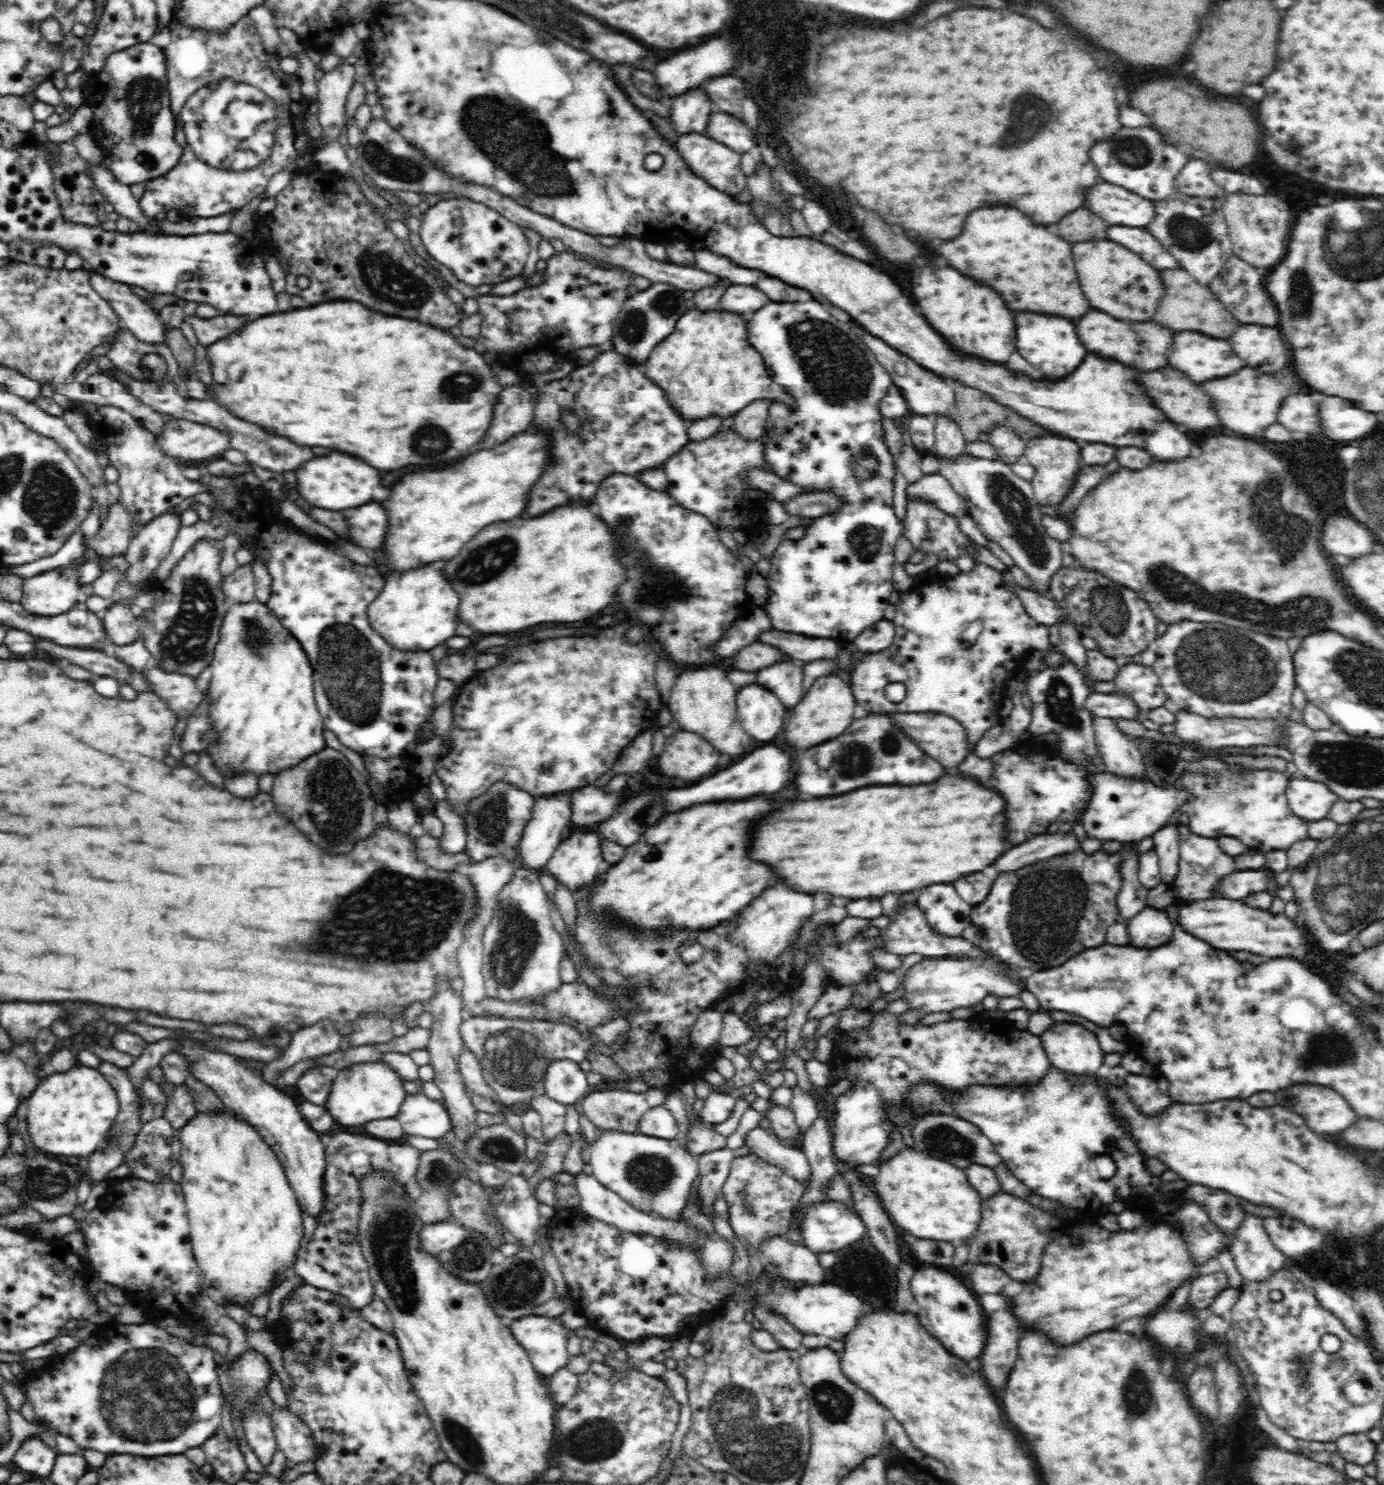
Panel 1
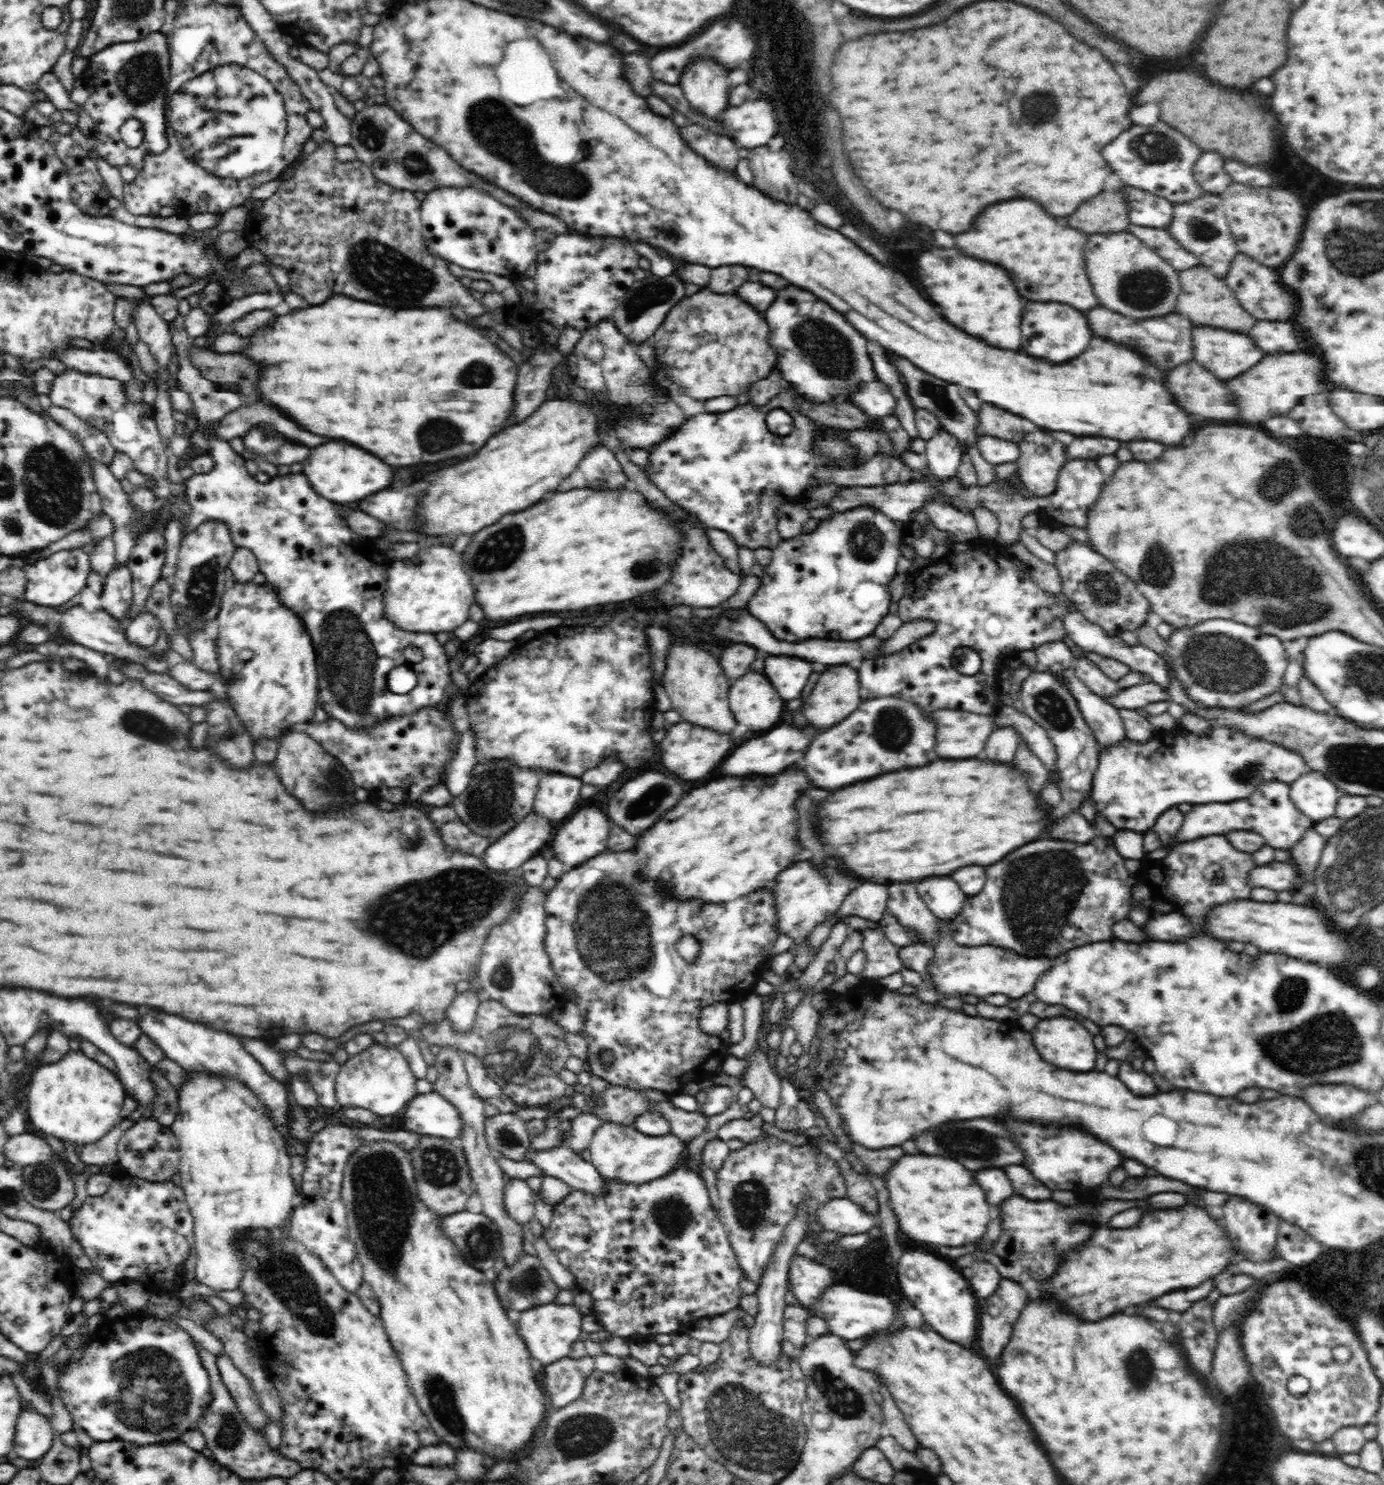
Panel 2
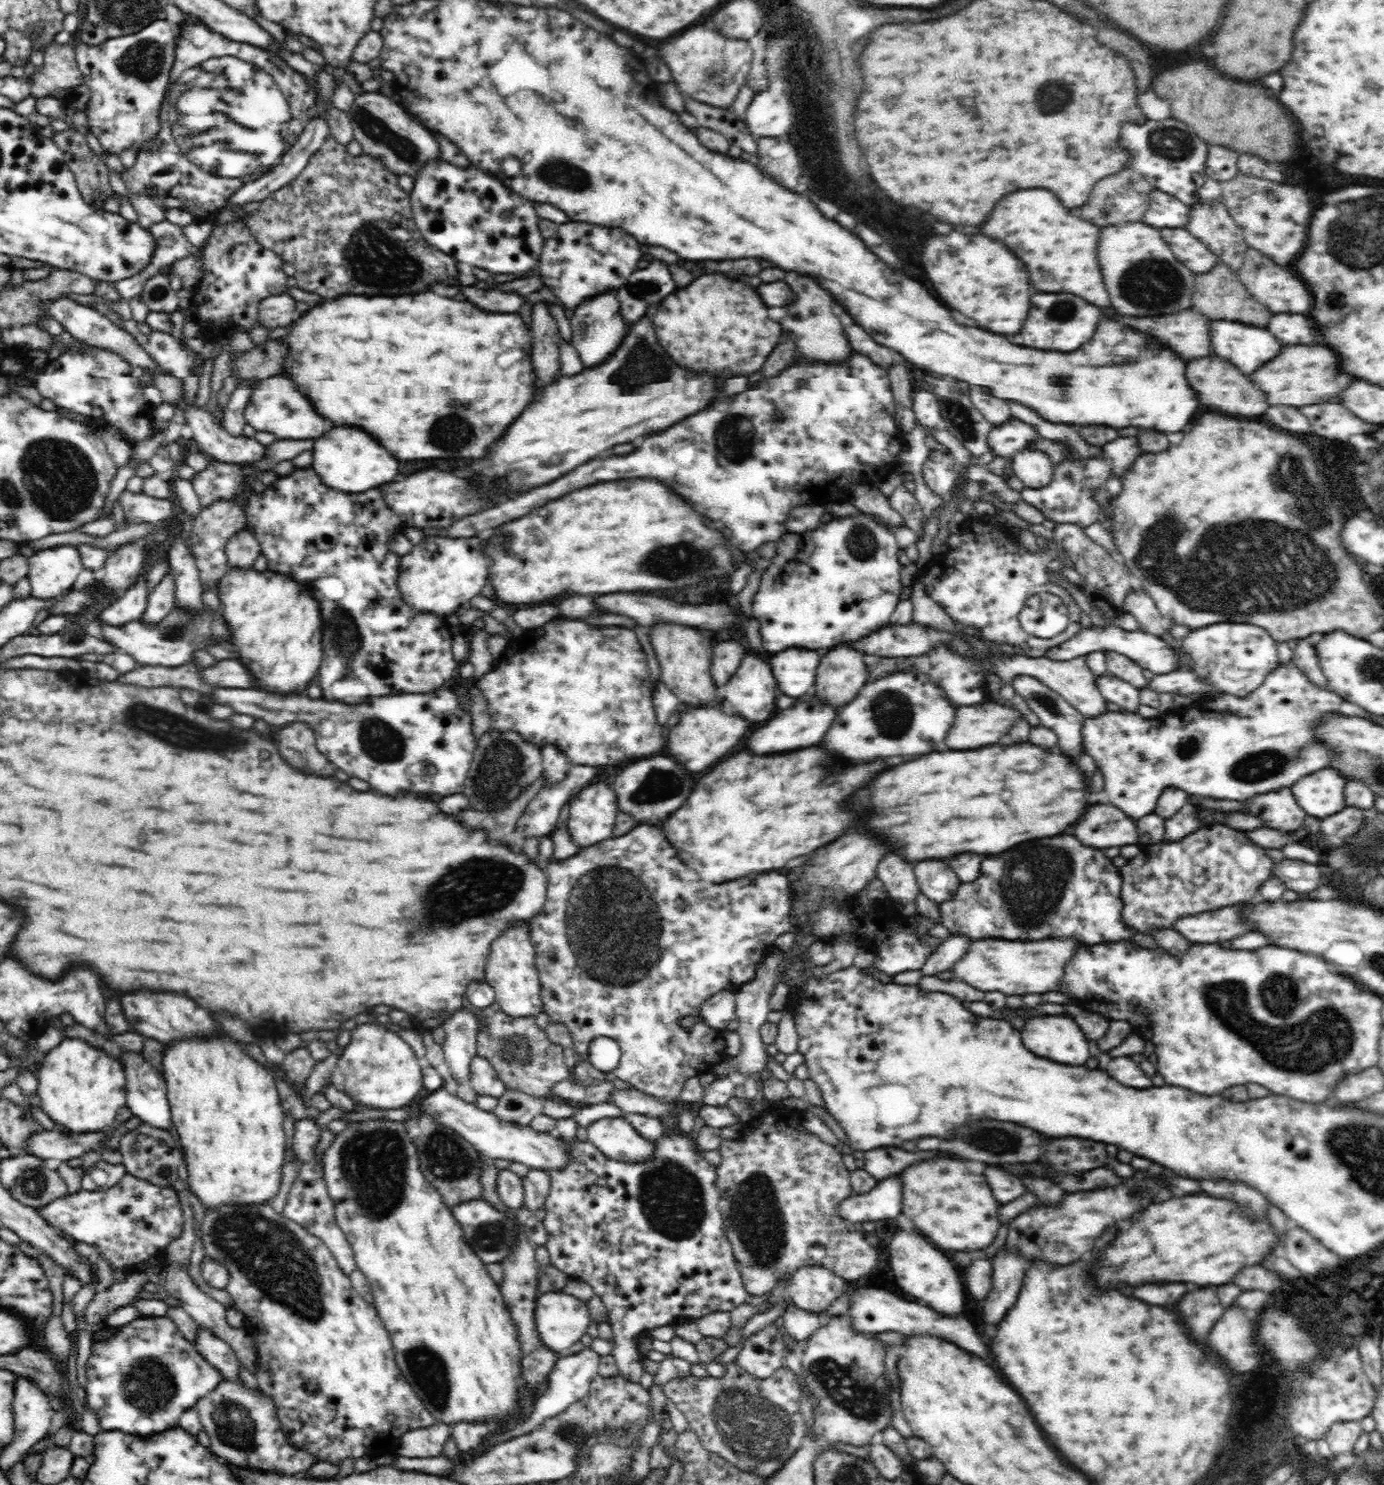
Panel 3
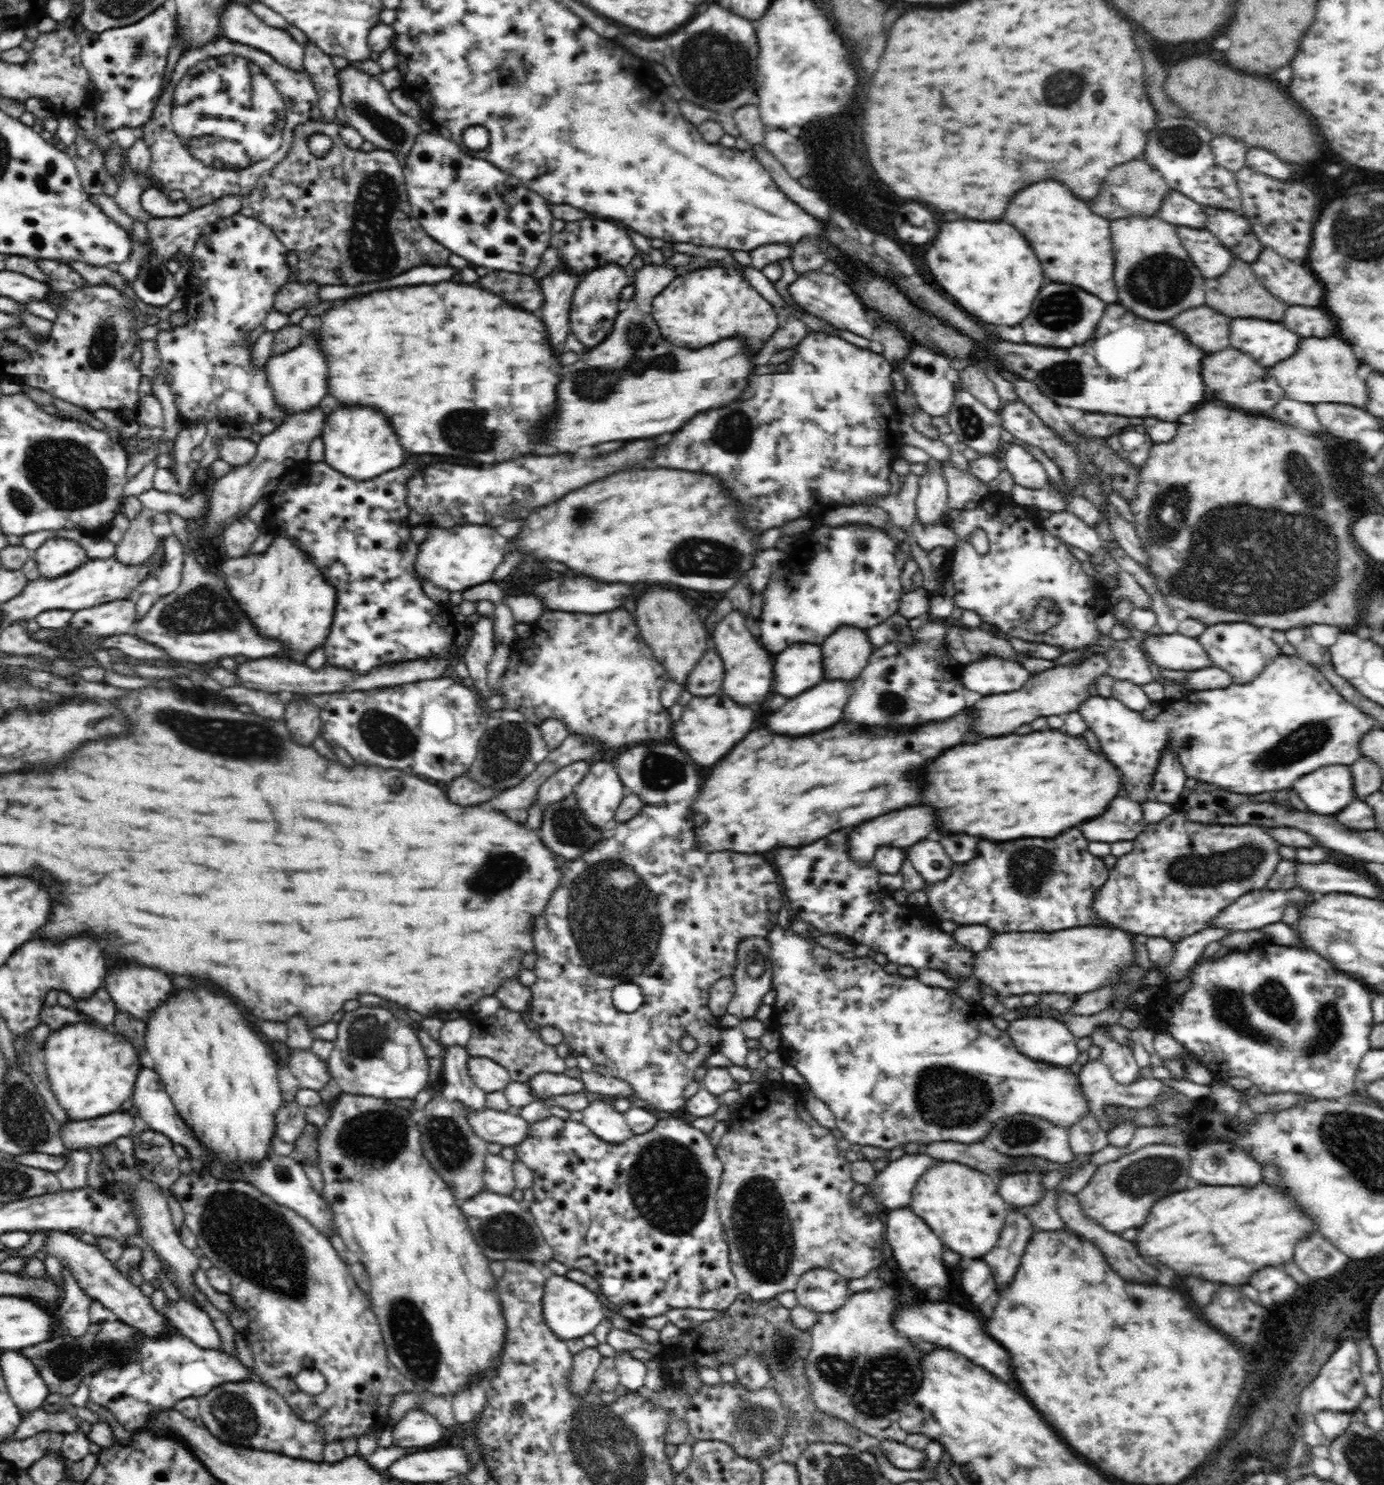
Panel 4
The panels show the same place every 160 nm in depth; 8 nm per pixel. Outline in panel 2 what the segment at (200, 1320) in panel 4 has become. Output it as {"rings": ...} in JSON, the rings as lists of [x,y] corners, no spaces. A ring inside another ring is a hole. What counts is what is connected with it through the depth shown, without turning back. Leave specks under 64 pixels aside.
{"rings":[[[226,1352],[212,1359],[212,1364],[219,1370],[221,1379],[235,1400],[236,1408],[244,1415],[244,1419],[248,1420],[248,1425],[256,1428],[258,1432],[265,1432],[268,1415],[263,1412],[259,1396],[254,1392],[247,1376],[236,1368]]]}

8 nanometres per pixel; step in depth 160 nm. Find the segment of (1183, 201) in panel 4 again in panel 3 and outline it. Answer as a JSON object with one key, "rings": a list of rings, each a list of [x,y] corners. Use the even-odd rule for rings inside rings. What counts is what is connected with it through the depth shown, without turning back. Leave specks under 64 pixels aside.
{"rings":[[[1155,190],[1148,200],[1148,208],[1140,221],[1154,228],[1183,228],[1188,222],[1190,206],[1175,196]]]}

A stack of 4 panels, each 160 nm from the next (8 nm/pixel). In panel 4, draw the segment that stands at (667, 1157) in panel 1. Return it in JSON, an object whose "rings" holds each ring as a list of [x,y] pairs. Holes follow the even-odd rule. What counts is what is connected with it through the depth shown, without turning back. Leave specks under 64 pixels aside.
{"rings":[[[596,1100],[588,1107],[584,1107],[583,1124],[587,1126],[594,1135],[608,1143],[621,1143],[631,1139],[634,1132],[626,1124],[622,1113],[617,1112],[611,1104]]]}

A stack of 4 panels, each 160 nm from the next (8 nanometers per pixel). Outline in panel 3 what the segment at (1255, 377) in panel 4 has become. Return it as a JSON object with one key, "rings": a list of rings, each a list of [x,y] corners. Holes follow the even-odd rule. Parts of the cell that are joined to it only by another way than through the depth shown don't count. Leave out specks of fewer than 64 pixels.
{"rings":[[[1206,356],[1192,360],[1188,364],[1188,376],[1192,376],[1192,384],[1196,384],[1196,392],[1200,396],[1200,404],[1210,406],[1210,408],[1220,408],[1216,412],[1226,412],[1232,416],[1258,416],[1264,414],[1268,404],[1266,404],[1266,394],[1258,390],[1248,376],[1240,374],[1230,362],[1218,358],[1218,356]]]}

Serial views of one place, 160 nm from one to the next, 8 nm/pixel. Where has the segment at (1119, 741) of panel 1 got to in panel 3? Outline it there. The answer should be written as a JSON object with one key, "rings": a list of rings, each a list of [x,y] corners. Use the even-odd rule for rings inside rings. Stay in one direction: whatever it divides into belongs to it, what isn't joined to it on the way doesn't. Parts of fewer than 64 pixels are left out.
{"rings":[[[1016,652],[1014,657],[1008,657],[999,653],[998,657],[993,656],[990,665],[984,664],[987,672],[991,672],[1002,678],[1002,687],[1000,694],[1007,700],[1011,700],[1016,693],[1012,682],[1016,676],[1030,676],[1040,680],[1042,684],[1048,686],[1058,694],[1062,695],[1084,718],[1103,715],[1107,710],[1107,700],[1101,695],[1098,687],[1095,685],[1095,675],[1088,669],[1084,662],[1085,656],[1069,658],[1060,661],[1047,656],[1029,657],[1028,655]]]}

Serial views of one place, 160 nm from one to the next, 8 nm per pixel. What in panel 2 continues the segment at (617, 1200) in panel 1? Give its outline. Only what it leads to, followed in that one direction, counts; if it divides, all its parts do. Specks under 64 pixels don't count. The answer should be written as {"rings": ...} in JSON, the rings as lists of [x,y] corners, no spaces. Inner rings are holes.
{"rings":[[[566,1144],[548,1149],[548,1152],[535,1153],[529,1148],[526,1158],[546,1175],[563,1180],[576,1191],[588,1192],[596,1197],[608,1195],[607,1181],[598,1169]]]}

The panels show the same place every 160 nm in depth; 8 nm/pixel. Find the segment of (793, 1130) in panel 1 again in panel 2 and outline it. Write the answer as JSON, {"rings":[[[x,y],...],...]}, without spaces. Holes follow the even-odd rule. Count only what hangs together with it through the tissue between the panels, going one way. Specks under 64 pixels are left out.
{"rings":[[[760,1049],[747,1061],[750,1066],[741,1076],[744,1085],[752,1090],[762,1107],[778,1110],[781,1104],[781,1083],[773,1070],[774,1065]]]}

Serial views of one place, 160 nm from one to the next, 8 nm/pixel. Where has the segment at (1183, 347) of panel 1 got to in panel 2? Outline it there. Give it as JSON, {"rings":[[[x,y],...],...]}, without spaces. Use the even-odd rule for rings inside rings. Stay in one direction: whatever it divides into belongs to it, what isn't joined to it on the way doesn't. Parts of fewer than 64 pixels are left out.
{"rings":[[[1196,328],[1196,356],[1200,364],[1208,364],[1216,376],[1236,378],[1262,360],[1258,346],[1244,334],[1218,330],[1218,328]]]}

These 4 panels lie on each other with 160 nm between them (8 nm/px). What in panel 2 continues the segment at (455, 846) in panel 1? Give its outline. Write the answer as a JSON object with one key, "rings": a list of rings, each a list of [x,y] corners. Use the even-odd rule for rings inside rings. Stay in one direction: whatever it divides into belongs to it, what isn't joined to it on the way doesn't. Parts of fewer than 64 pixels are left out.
{"rings":[[[472,731],[461,734],[458,750],[447,764],[444,764],[444,786],[450,791],[452,800],[460,796],[471,782],[471,774],[475,769],[475,743]]]}

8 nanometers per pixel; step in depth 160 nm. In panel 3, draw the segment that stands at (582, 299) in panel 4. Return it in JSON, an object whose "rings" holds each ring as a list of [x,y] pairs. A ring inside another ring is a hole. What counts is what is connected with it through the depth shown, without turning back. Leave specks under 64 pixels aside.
{"rings":[[[604,292],[592,296],[591,299],[580,303],[573,311],[574,315],[569,320],[573,331],[571,345],[576,349],[584,368],[597,367],[602,360],[608,360],[616,352],[616,348],[627,335],[628,327],[624,324],[620,313],[616,292]]]}

